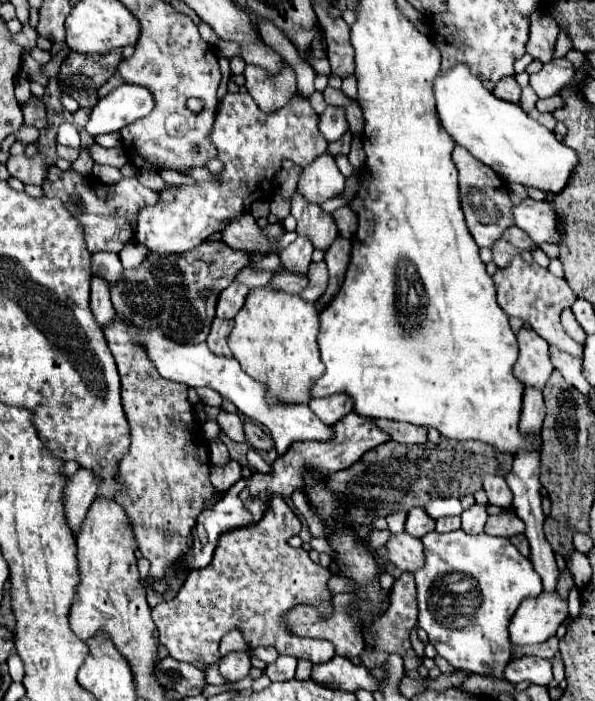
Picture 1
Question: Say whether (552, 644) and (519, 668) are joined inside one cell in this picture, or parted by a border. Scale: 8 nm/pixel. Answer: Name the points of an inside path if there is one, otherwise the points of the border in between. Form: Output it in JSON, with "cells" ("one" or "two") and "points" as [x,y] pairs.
{"cells":"two","points":[[511,660],[519,659],[520,657],[525,656],[538,656],[544,659],[551,660]]}

